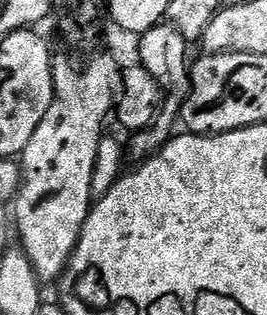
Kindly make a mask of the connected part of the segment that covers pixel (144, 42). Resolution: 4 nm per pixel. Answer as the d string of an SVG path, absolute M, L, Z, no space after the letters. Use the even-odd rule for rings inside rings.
M159 23L154 28L149 29L147 33L141 34L137 38L138 57L137 60L156 79L156 83L162 88L163 102L158 110L157 117L148 126L147 129L141 129L133 134L128 141L128 153L135 157L135 162L141 163L147 157L154 156L167 141L170 140L175 132L174 121L179 120L182 112L182 105L188 99L190 94L190 70L192 68L191 58L186 58L186 49L188 42L180 31L176 31L174 26L169 23ZM174 129L174 130L173 130Z

